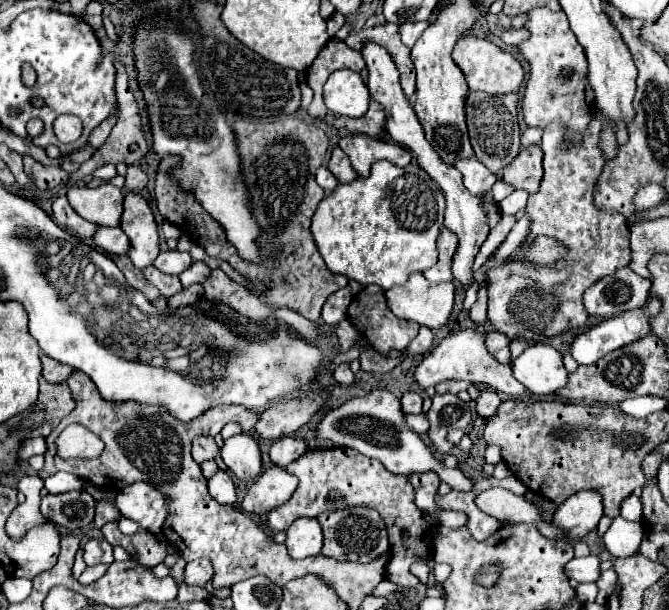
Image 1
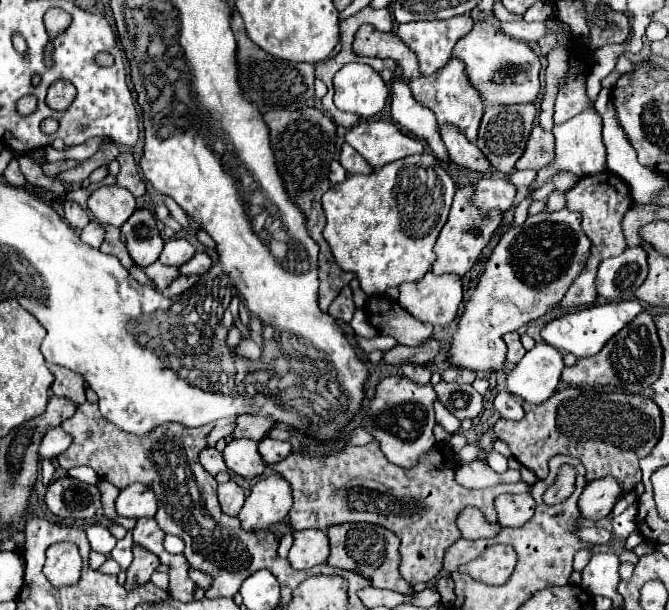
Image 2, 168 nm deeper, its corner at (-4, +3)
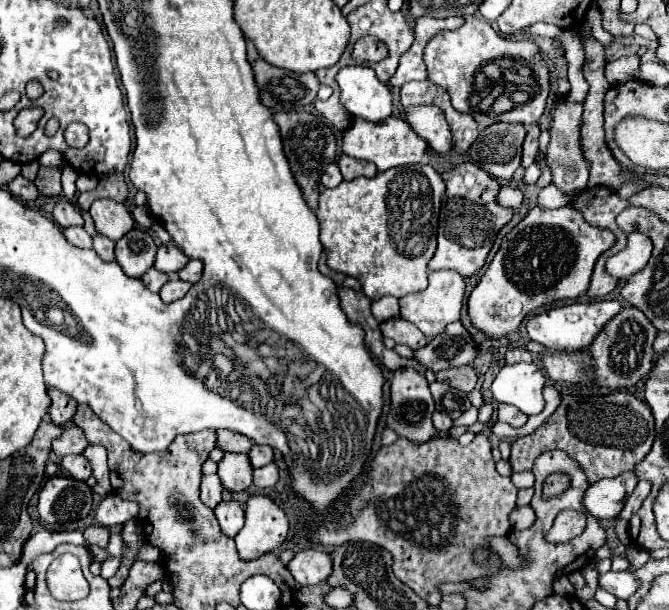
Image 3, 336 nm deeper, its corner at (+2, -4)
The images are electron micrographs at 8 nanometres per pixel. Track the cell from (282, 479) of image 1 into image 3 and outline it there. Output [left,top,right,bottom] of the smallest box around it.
[236,495,288,561]

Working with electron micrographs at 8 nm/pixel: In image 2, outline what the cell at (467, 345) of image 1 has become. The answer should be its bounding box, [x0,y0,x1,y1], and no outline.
[450,208,592,372]

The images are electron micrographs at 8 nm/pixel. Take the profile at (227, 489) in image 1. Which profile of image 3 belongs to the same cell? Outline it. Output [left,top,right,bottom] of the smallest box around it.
[214,501,244,537]

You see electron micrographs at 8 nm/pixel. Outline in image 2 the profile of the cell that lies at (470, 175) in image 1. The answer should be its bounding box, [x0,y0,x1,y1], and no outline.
[438,124,492,172]

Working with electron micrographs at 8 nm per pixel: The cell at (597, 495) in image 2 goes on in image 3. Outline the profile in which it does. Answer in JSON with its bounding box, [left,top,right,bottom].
[582,471,638,521]

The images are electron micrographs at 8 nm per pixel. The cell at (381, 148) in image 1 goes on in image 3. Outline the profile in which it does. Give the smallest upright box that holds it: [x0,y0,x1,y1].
[342,117,428,171]

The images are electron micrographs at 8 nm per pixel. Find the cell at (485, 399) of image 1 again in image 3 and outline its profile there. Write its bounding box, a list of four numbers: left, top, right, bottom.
[498,405,526,427]

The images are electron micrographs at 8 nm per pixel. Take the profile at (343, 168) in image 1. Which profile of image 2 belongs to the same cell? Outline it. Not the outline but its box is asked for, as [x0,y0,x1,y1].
[340,144,374,174]

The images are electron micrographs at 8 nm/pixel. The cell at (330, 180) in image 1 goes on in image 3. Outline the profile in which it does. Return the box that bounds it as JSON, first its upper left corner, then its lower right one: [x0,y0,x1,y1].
[322,163,342,187]

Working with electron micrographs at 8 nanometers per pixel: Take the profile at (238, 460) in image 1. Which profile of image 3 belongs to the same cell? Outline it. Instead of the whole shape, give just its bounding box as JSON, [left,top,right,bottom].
[218,453,252,491]

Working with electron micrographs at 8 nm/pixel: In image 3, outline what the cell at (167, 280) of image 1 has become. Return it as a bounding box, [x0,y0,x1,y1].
[140,269,168,293]

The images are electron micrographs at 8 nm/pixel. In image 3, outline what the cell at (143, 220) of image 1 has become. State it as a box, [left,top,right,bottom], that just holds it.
[116,229,156,277]

